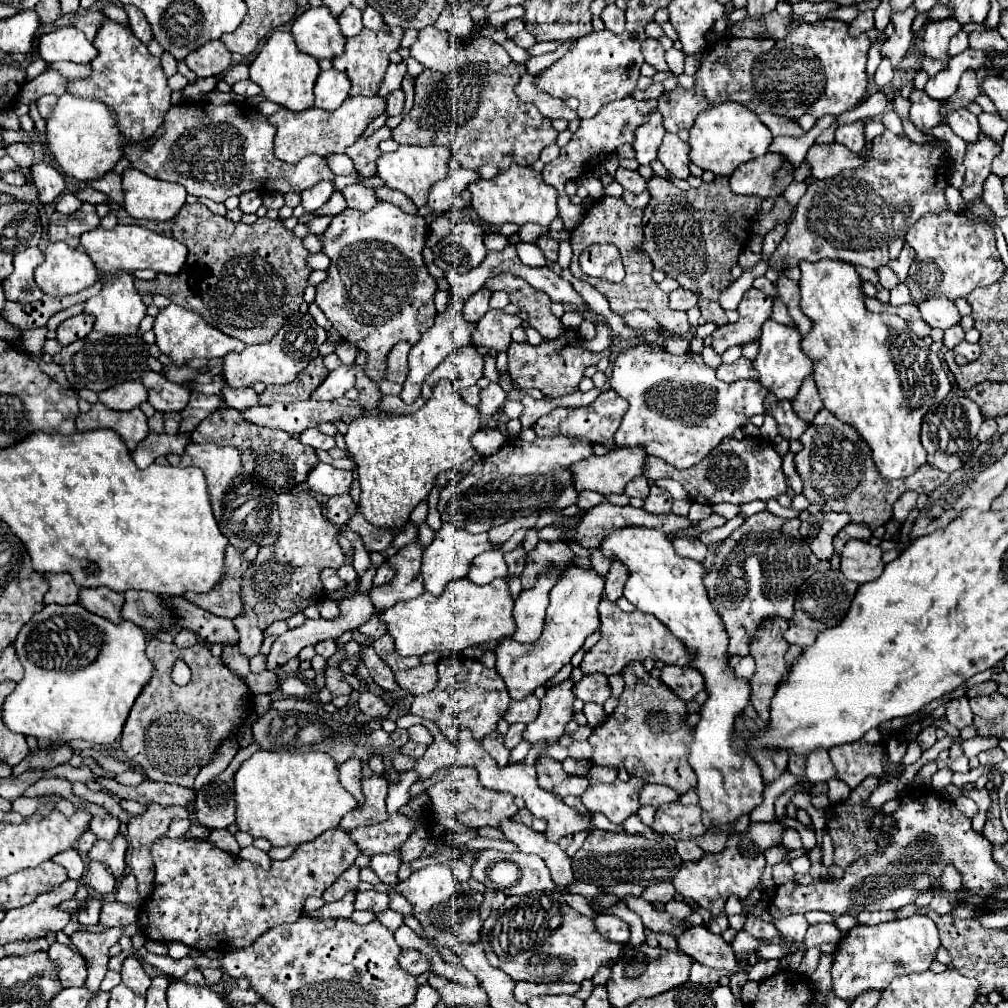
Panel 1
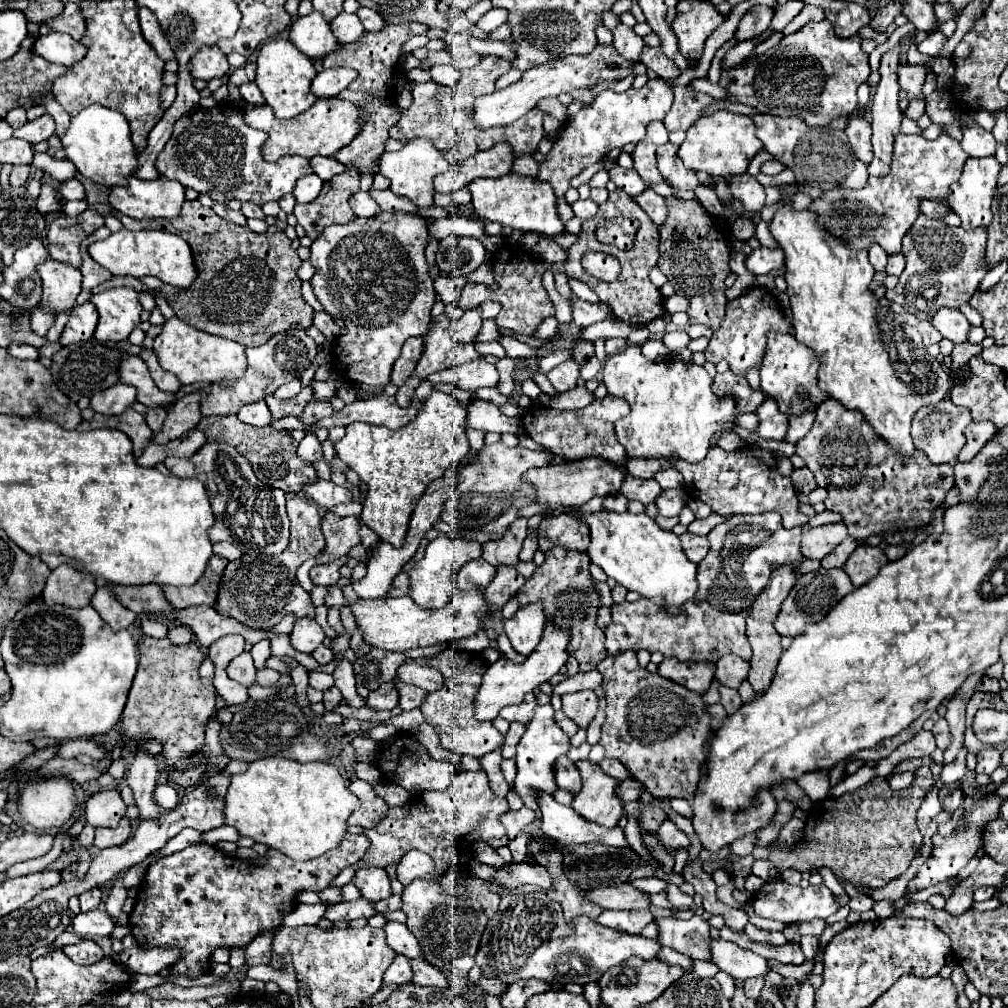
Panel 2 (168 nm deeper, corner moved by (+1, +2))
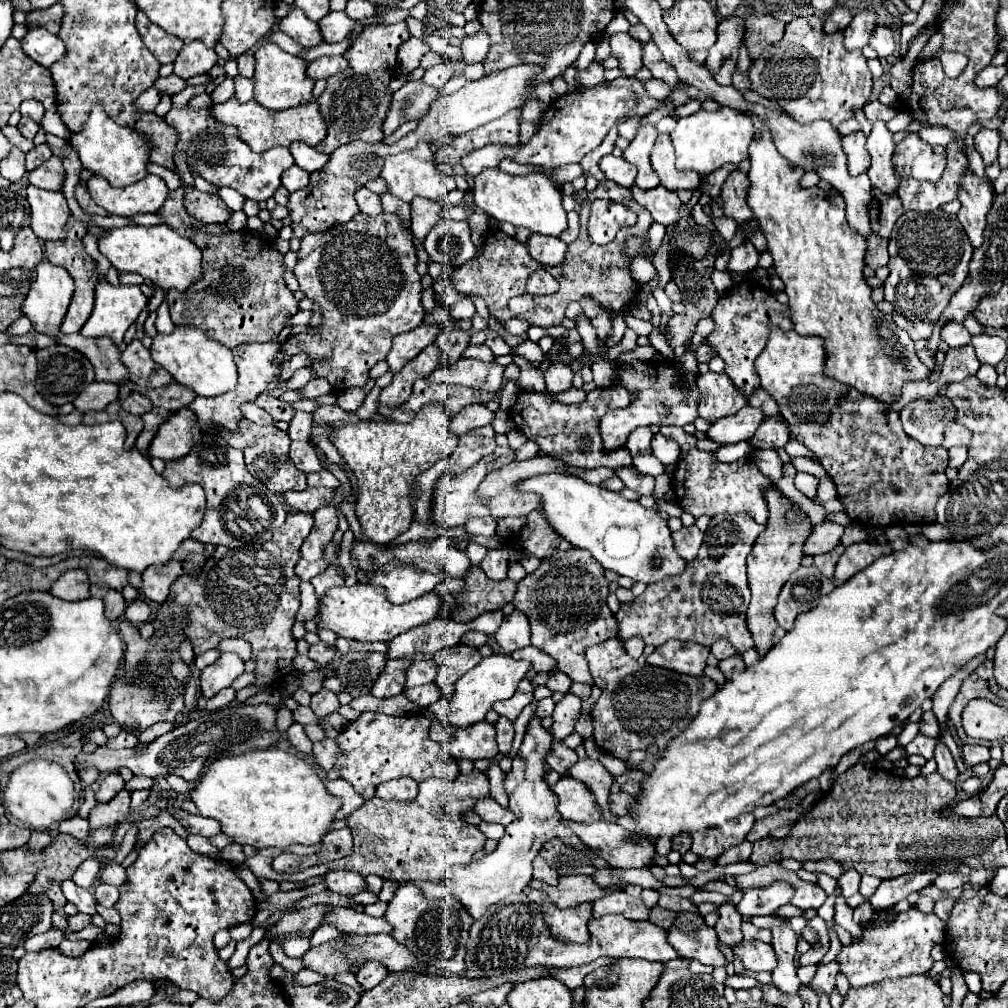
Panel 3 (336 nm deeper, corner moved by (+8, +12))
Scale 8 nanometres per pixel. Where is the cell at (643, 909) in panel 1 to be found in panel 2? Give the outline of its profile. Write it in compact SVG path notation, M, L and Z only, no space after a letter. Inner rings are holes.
M694 915L686 921L676 917L656 917L658 941L666 947L672 947L692 959L710 959L710 927L708 923Z

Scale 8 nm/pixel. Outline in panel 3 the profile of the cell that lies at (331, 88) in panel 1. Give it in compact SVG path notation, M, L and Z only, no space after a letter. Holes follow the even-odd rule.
M343 55L333 57L319 57L307 65L307 75L311 79L327 79L347 67L347 59Z

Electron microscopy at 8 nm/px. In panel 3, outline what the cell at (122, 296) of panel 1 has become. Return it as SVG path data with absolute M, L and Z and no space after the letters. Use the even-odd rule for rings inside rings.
M101 281L95 289L95 309L89 321L83 325L85 337L109 337L115 345L121 345L125 331L135 323L145 309L147 297L135 285L113 287Z

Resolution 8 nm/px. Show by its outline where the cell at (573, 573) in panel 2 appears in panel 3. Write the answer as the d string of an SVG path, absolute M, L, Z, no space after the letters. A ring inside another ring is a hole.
M583 551L577 561L541 561L535 573L519 581L513 605L529 617L531 645L551 655L555 659L555 669L569 675L571 681L587 683L593 687L583 651L589 645L597 645L617 637L619 631L619 625L607 607L607 595L609 581L605 577L605 569L599 563L591 561L589 553Z

